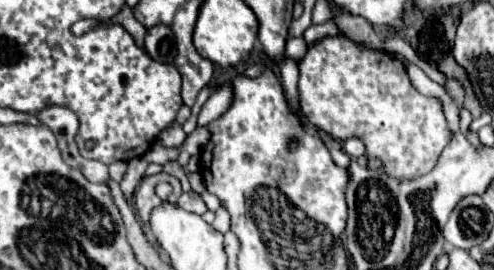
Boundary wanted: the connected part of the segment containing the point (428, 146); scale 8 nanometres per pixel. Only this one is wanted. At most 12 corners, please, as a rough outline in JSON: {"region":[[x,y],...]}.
{"region":[[343,34],[299,62],[299,106],[383,172],[417,178],[449,142],[405,66]]}

